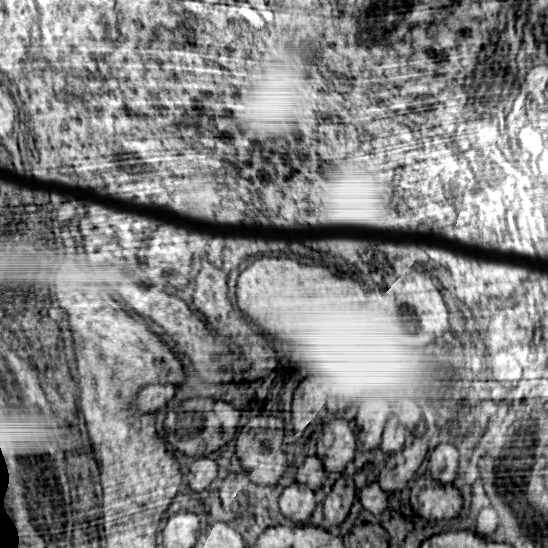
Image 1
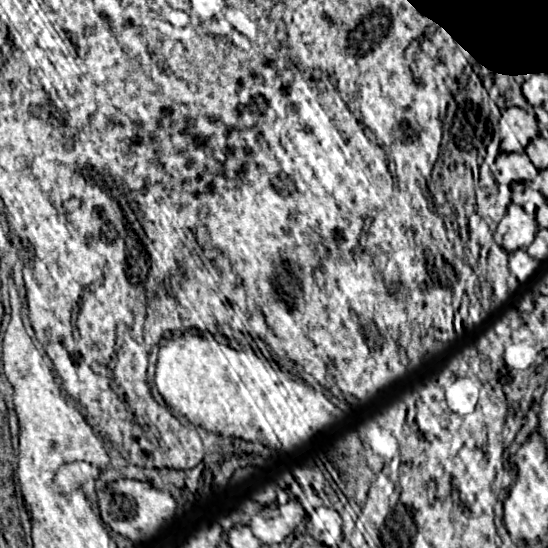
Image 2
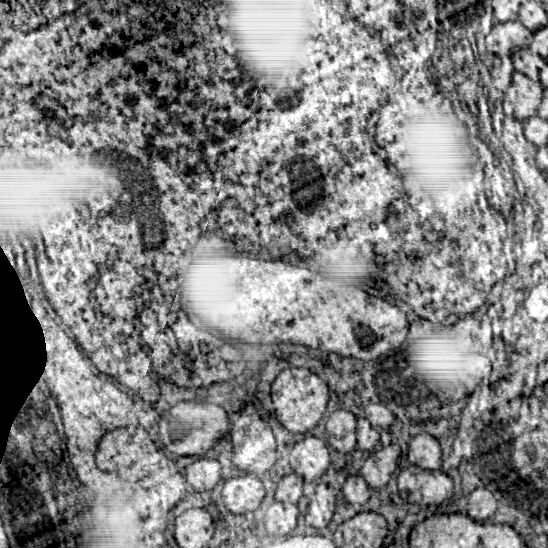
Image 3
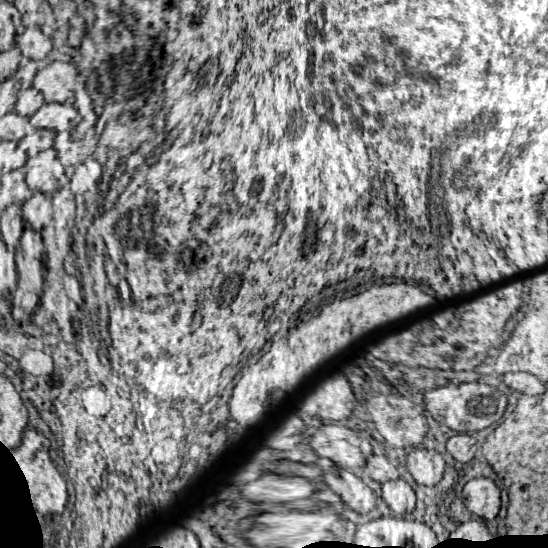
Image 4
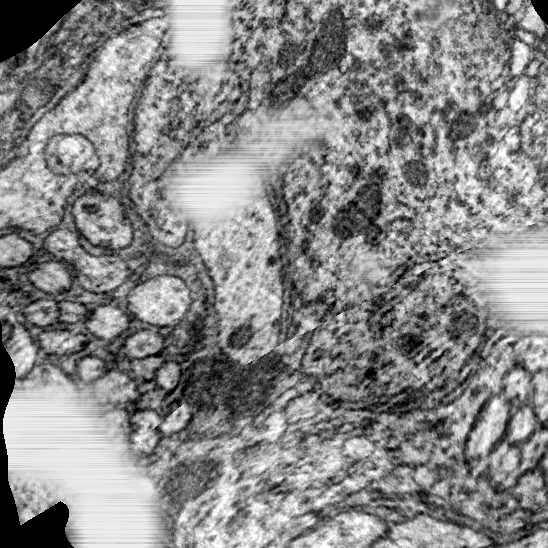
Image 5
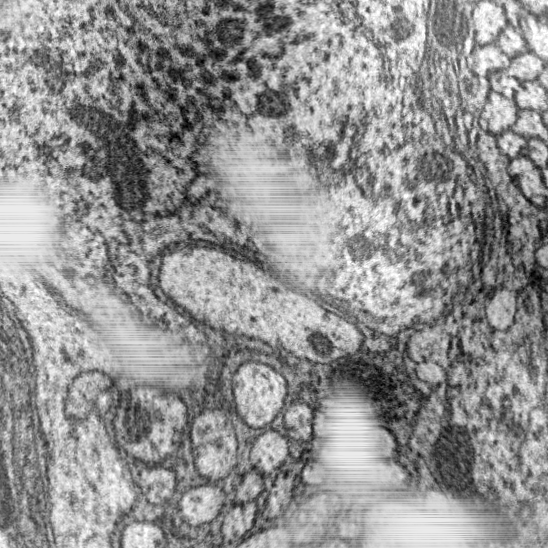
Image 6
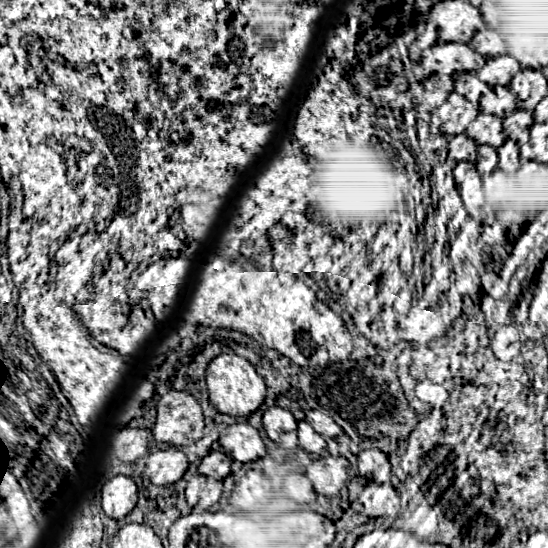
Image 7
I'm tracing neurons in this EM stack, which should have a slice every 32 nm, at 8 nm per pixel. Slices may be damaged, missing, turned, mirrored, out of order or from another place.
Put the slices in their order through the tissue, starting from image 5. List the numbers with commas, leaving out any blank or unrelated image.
5, 7, 3, 6, 2, 4, 1

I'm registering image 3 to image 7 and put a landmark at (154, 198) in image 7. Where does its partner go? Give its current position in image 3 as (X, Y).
(181, 230)

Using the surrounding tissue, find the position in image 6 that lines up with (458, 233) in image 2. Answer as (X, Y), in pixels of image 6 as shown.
(446, 124)

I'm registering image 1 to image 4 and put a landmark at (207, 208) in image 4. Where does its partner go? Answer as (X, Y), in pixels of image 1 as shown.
(413, 197)

